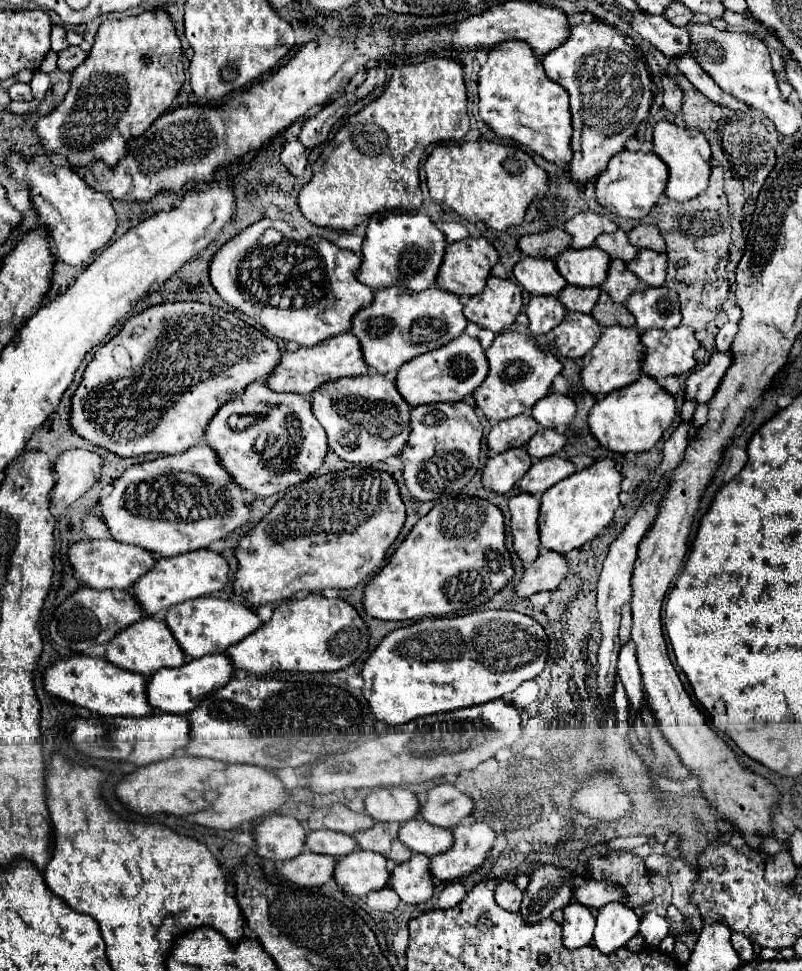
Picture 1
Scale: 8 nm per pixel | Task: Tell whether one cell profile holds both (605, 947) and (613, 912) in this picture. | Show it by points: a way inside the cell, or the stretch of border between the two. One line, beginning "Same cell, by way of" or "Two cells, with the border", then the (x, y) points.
Same cell, by way of (605, 935)

